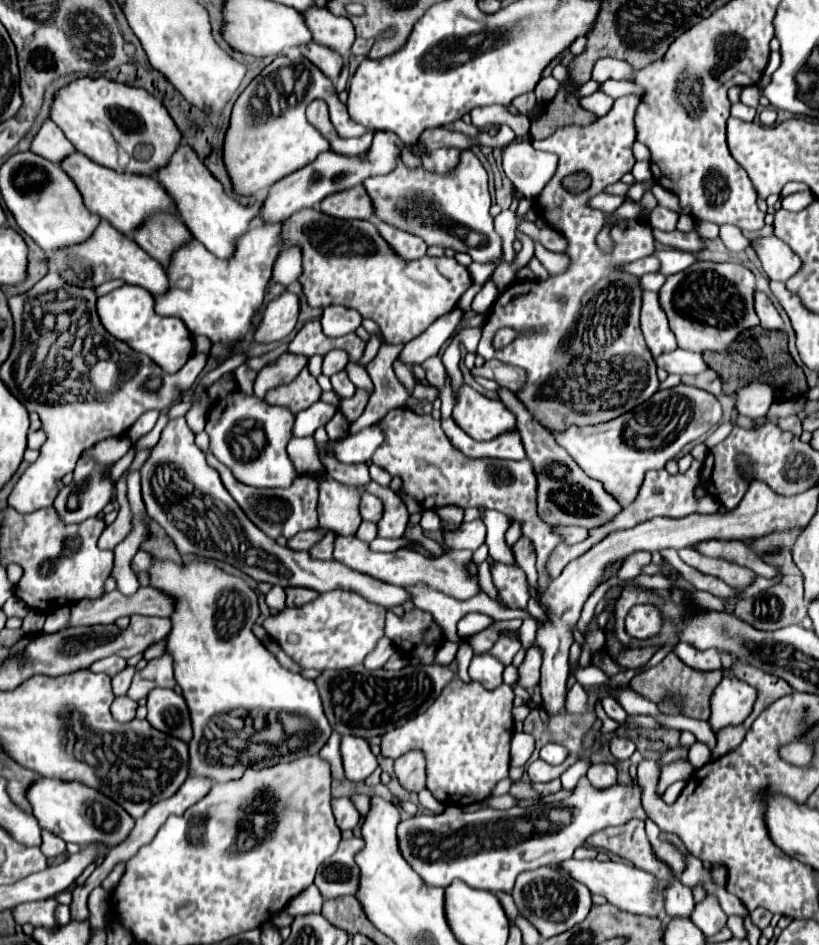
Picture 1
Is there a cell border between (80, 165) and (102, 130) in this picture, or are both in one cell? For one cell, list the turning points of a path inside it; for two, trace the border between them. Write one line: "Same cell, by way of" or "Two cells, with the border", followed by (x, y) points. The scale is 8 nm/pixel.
Two cells, with the border (74, 151), (80, 152), (93, 160), (93, 162), (113, 170), (132, 171), (132, 173), (154, 177)

